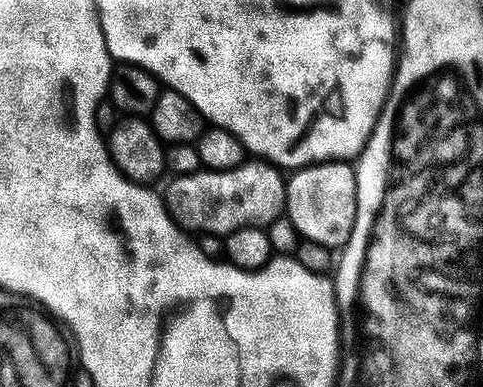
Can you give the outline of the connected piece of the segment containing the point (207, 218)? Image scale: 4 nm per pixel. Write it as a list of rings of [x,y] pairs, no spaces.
[[[246,160],[236,166],[234,170],[206,170],[202,168],[194,174],[179,174],[170,177],[168,179],[170,181],[169,187],[163,190],[163,197],[169,208],[169,217],[177,226],[189,232],[197,230],[198,235],[219,234],[224,236],[248,226],[268,228],[276,218],[282,217],[285,209],[286,179],[283,174],[281,178],[281,174],[282,171],[278,167],[264,160]]]

